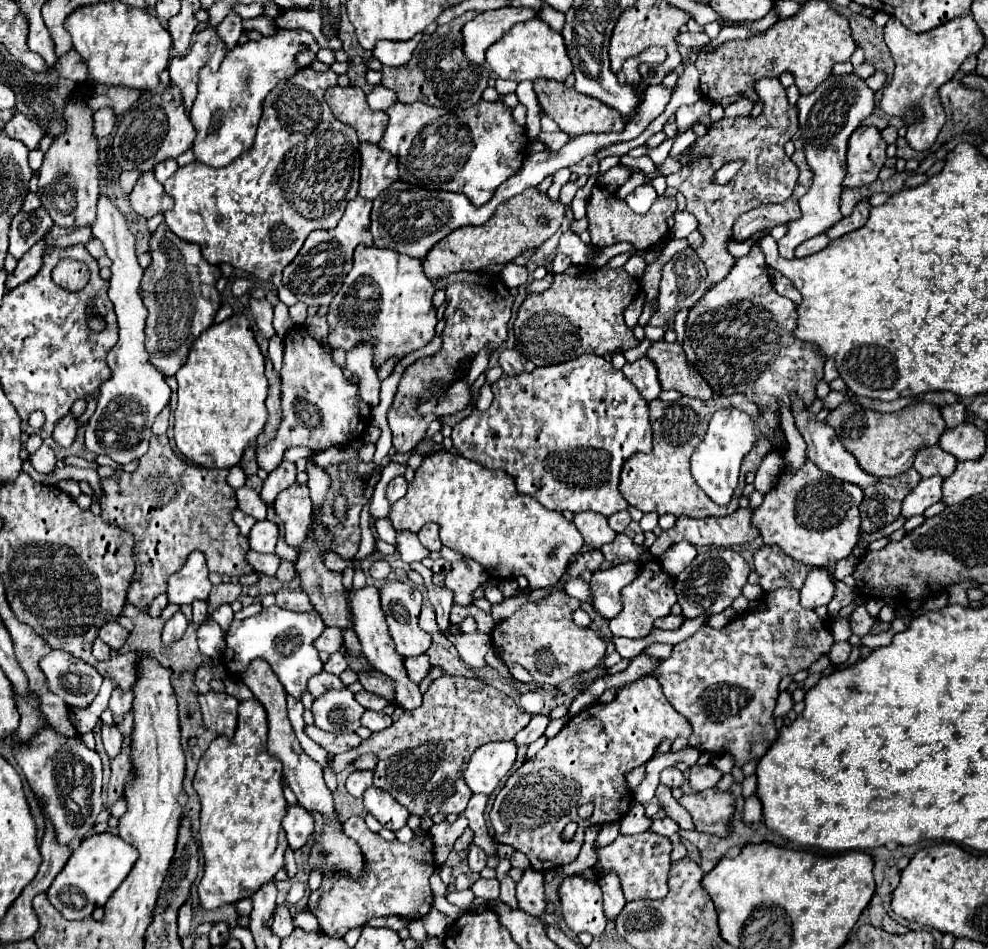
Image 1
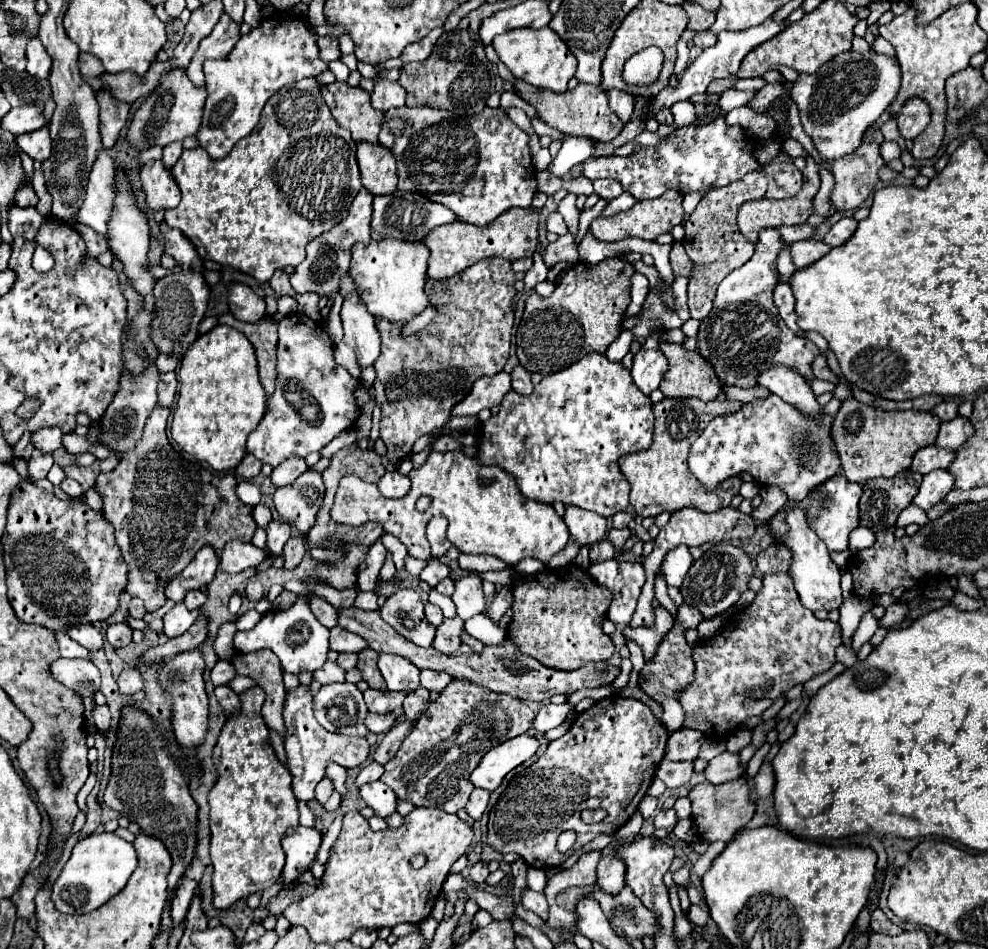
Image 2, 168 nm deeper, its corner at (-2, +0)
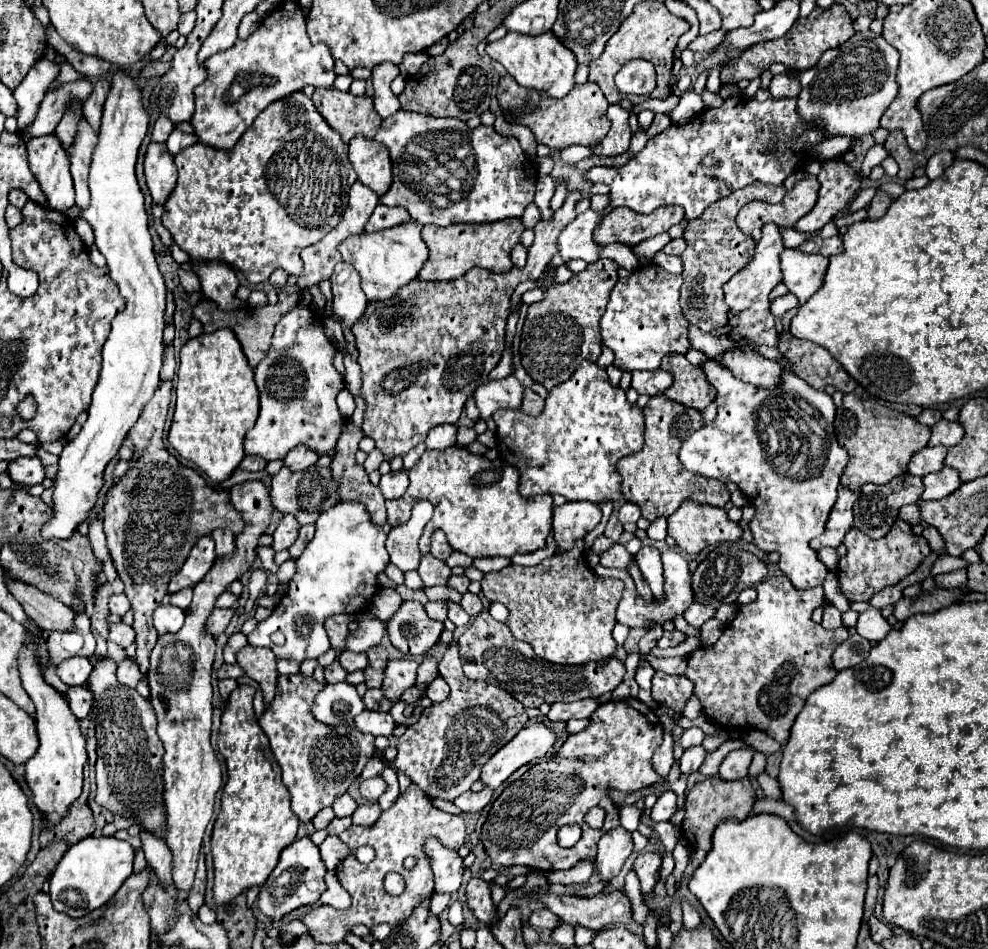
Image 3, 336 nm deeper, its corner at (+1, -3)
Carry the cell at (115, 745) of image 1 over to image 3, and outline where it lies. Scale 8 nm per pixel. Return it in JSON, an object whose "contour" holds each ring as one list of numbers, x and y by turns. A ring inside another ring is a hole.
{"contour":[[70,686,66,692,66,700,70,704,70,710,76,718,86,718,92,708,92,692,86,686]]}

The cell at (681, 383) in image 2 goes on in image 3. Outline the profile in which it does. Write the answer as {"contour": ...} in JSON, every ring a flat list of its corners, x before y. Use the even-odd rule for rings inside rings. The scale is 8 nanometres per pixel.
{"contour":[[682,354,664,356,660,368,674,376,672,386,664,392,674,402,694,410,704,410,716,398,716,392,706,382,704,372,692,366]]}

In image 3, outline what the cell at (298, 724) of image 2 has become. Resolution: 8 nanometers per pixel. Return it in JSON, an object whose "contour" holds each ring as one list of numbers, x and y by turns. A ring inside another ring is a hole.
{"contour":[[300,672,278,676,276,696,258,718,260,728,270,740,272,754,282,768,282,780,292,794,292,810,300,822,310,822,322,808,332,806,338,796,346,794,352,780,360,776,376,750,374,736,364,734,354,726,350,726,346,734,340,734,340,730,320,722,320,736,310,736,318,724,312,716,312,702,324,686,326,682,316,682,312,676,304,676],[292,706,296,710,294,714]]}

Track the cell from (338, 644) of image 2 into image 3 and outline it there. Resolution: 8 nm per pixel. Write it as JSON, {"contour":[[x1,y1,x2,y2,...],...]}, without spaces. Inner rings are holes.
{"contour":[[372,612,358,618,358,630,352,632,346,640,346,648,352,652,366,652,368,648,380,644,386,630,386,622,376,618]]}

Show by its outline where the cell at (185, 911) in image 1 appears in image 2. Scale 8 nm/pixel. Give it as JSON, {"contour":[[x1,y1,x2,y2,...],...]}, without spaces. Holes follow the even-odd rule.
{"contour":[[183,877,179,881,175,897,171,901,171,917,173,917,175,925,181,925,187,919,187,907,191,905,191,899,195,897,195,887,197,887,197,883,187,877]]}

